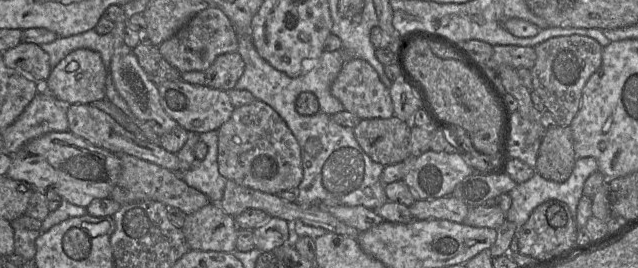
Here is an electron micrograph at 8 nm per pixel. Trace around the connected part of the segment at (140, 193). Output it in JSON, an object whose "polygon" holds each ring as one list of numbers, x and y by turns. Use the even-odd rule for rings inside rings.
{"polygon":[[128,154,117,155,120,159,121,171,109,198,121,206,143,200,152,200,178,208,188,215,210,203,209,198,204,193,187,185,179,173]]}

